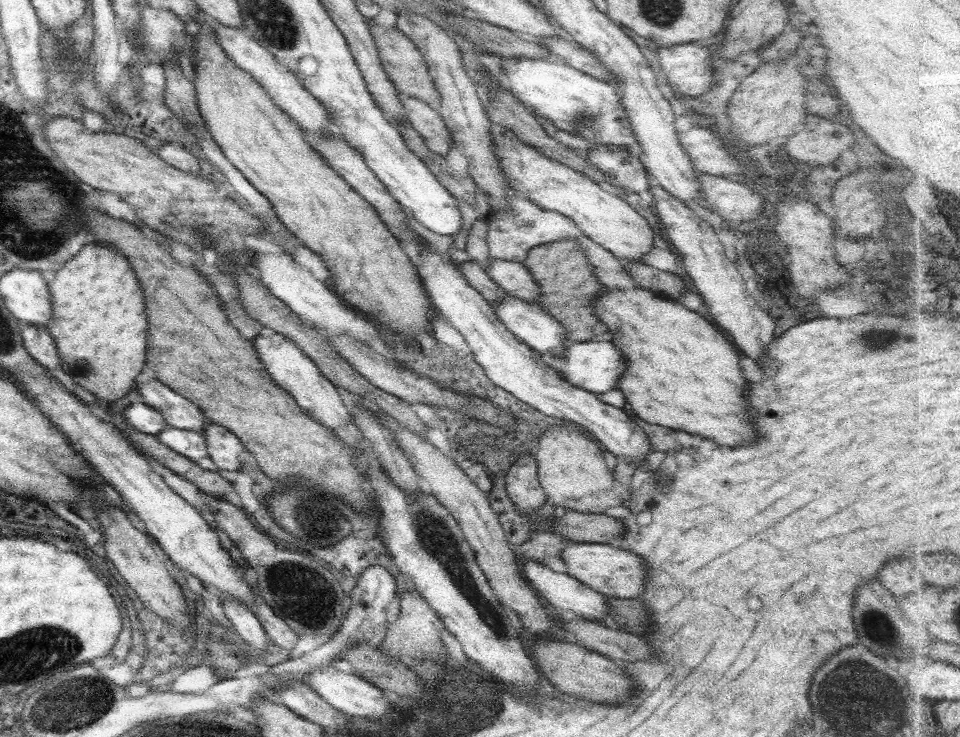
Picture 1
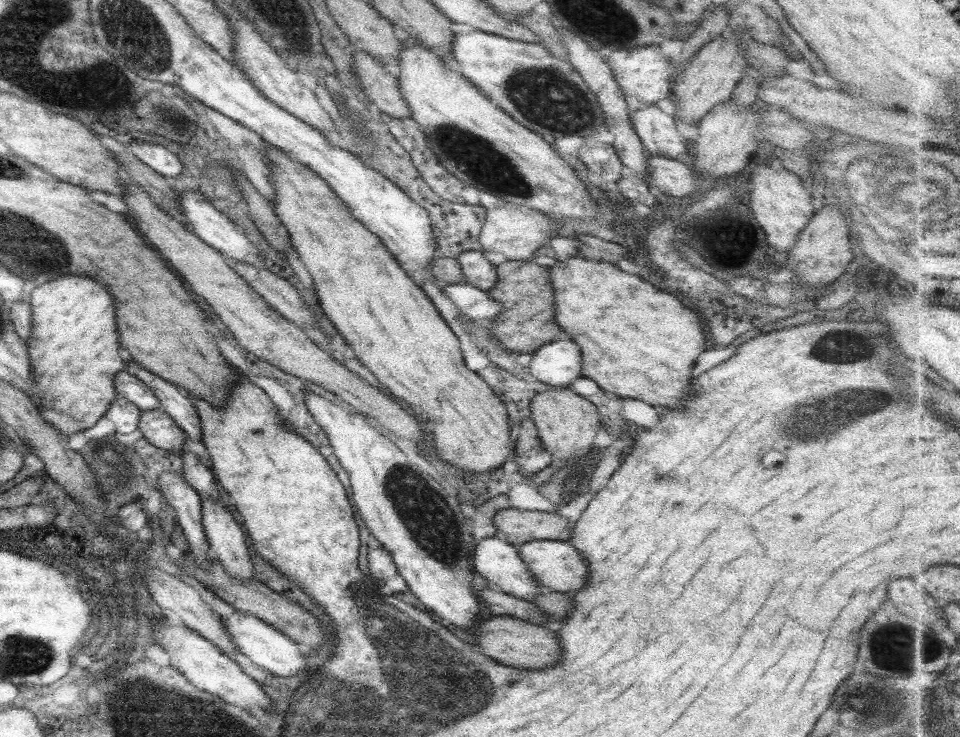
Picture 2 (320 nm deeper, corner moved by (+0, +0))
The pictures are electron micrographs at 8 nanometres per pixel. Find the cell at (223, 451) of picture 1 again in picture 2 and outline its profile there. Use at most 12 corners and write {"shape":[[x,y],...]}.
{"shape":[[139,365],[133,374],[189,440],[200,441],[193,404]]}

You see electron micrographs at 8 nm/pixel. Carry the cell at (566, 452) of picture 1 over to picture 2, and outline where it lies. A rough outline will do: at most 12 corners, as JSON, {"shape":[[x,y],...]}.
{"shape":[[549,387],[528,417],[558,465],[591,448],[601,428],[593,404]]}

